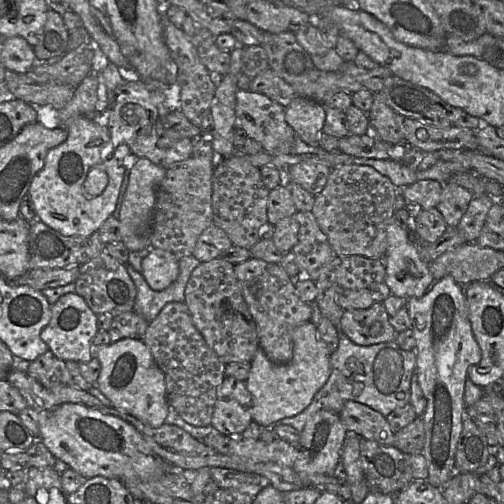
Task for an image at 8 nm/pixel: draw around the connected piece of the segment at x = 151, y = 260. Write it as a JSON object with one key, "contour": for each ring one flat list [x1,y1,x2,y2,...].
{"contour":[[151,249,142,260,141,274,154,291,170,287,180,273,179,259,162,249]]}

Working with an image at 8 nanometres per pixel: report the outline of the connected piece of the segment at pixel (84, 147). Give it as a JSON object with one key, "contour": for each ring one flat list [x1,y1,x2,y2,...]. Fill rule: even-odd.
{"contour":[[91,71,60,111,61,125,67,130,67,138,49,150,44,166,33,178,27,194,38,220,66,237,90,236,113,216,126,171,124,159,132,154,127,144,114,145,108,126,95,121,94,115,100,115,95,113,98,87,98,73],[93,168,104,170,108,176,107,187,98,196,89,196,84,187,85,179]]}

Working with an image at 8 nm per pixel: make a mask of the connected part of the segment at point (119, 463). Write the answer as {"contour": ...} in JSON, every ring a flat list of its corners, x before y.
{"contour":[[64,403,40,413,39,440,57,458,86,478,103,476,123,483,150,482,178,468,154,453,129,422,81,404]]}

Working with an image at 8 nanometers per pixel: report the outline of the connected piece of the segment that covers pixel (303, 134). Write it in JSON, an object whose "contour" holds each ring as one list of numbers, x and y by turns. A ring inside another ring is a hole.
{"contour":[[296,96,285,107,285,120,296,136,306,144,317,147,325,123,326,108,308,98]]}

